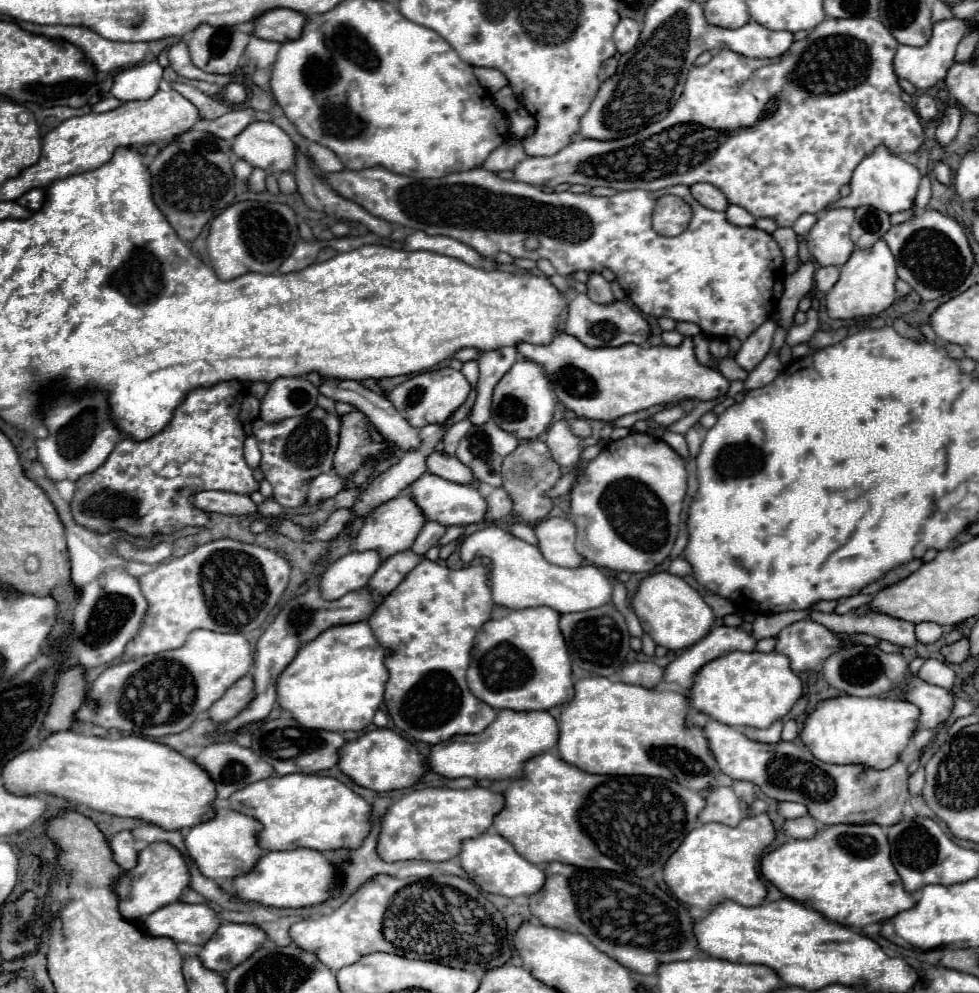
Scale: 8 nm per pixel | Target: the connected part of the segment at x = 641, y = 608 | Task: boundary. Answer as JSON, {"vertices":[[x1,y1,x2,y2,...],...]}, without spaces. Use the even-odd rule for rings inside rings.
{"vertices":[[654,572,642,578,632,596,632,608,638,620,642,622,644,632,652,636,656,644,668,650,684,650,696,644,700,638,708,634,708,630,714,624,714,614,702,600,702,596,680,576,668,572]]}

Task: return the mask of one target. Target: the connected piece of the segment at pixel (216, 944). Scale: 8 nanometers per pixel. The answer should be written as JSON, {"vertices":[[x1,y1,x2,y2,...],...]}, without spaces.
{"vertices":[[224,922,216,930,216,934,202,946,198,956,208,970,226,974,228,970,238,966,238,962,250,958,254,950,262,948,266,940,266,932,256,924]]}

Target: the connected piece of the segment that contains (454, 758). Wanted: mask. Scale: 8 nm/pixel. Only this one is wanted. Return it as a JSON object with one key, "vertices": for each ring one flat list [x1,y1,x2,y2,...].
{"vertices":[[500,710,498,718,478,736,458,736,452,738,448,742,436,744,432,746,430,754,428,754,428,762,430,768,446,778,474,778,474,780,510,780,510,778,522,778,522,766,542,754,548,752,550,748,554,748,554,742,558,742,558,722,554,716,550,716,550,712,546,710,532,710,532,712,516,712,516,710]]}

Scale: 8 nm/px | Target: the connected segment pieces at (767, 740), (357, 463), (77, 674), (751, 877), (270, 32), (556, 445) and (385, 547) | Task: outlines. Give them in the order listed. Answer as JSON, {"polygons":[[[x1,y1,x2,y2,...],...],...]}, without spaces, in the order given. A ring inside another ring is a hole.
{"polygons":[[[774,722,770,728,758,730,758,728,744,728,744,734,754,740,754,742,762,742,762,744,776,744,782,740,782,722]],[[352,412,342,416,340,428,340,446,334,456,334,470,340,476,348,476,356,472,362,464,376,458,382,448,382,436,378,432,366,430,366,416,362,412]],[[74,666,74,670,62,670,54,684,50,710,42,722,40,740,58,730,72,730,74,710,78,710,82,702,86,702,86,670,82,670,82,666]],[[766,812,744,818,734,828,718,822,702,824,692,830,684,838,682,846,668,858,664,866,664,880,682,904,696,906,706,912,714,910,714,906,724,900,734,900,742,906,760,906,768,894,766,884,758,874,760,856,774,838,776,828]],[[270,10,270,14,262,14,262,18,254,18,252,34,264,40,286,42,302,34,304,22,306,18,294,10]],[[558,420,552,424,552,428,546,434,546,446,550,448,552,458,562,470,570,470,574,468,574,464,580,462,582,440,570,432,566,420]],[[404,492,402,496,396,496,384,504,380,504,366,520,358,536,354,538,352,550,378,550,382,562,398,552,406,552,412,544,414,538,418,536,418,530,422,530,426,518,422,516,422,510,414,504,414,500]]]}

